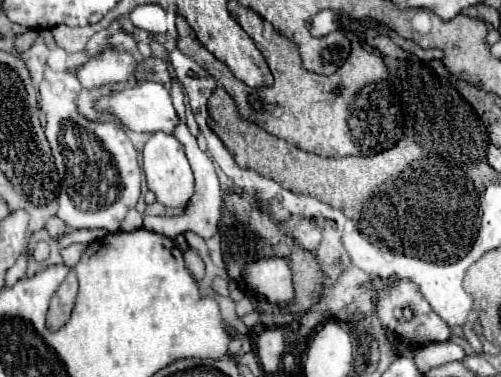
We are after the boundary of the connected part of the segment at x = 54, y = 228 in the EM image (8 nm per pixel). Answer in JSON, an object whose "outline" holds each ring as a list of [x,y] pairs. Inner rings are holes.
{"outline":[[[53,216],[49,222],[47,222],[47,232],[49,232],[49,236],[53,238],[53,240],[59,240],[63,234],[65,234],[65,222],[61,220],[61,218],[57,218],[57,216]]]}

